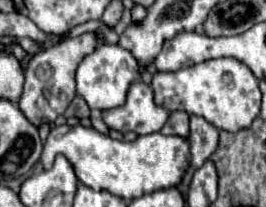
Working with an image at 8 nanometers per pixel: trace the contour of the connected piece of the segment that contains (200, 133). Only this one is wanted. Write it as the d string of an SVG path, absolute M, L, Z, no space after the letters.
M191 116L189 142L191 142L191 168L183 178L183 188L187 188L187 184L191 182L193 172L201 168L205 160L209 160L209 156L215 152L219 142L219 130L213 124L209 124L205 118Z

